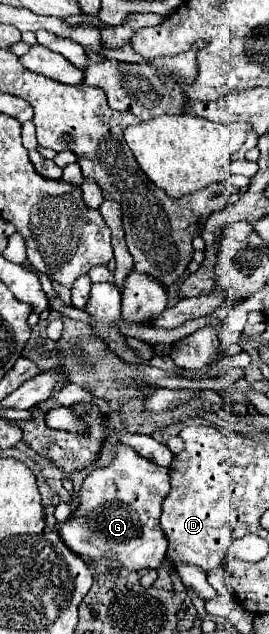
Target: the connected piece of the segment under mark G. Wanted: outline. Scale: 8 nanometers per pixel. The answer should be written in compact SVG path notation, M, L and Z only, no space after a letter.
M118 443L112 455L110 465L90 471L82 481L80 505L74 517L60 525L58 535L78 557L118 561L130 571L156 569L168 549L160 529L160 503L170 491L168 469L144 459L124 443Z

